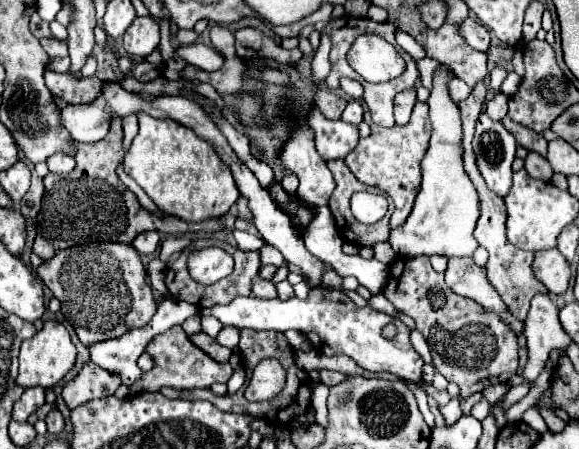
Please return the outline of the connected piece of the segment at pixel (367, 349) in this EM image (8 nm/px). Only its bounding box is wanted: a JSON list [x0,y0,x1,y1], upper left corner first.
[201,286,423,382]

